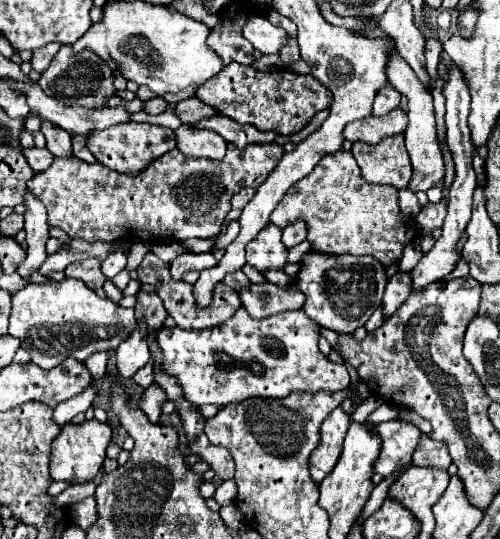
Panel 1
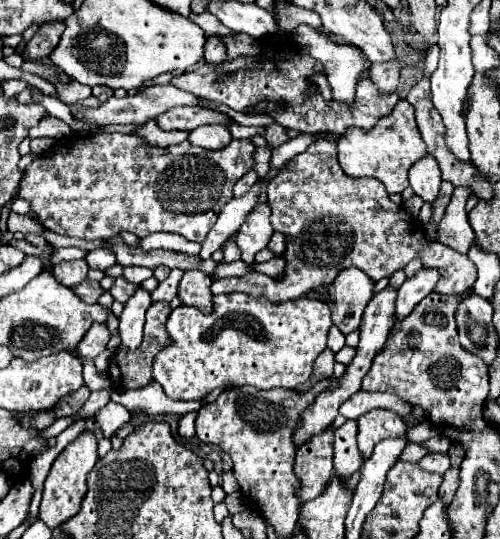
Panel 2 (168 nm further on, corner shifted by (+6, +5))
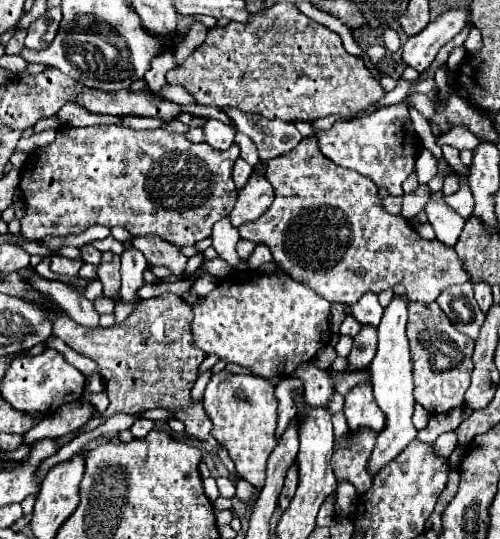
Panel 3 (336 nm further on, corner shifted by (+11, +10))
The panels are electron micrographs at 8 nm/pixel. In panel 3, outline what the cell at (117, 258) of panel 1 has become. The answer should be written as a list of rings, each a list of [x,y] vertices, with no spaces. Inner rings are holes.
[[[92,244],[80,248],[80,258],[82,258],[82,262],[86,262],[86,264],[98,266],[98,264],[100,264],[100,256],[102,256],[102,252],[96,250]]]

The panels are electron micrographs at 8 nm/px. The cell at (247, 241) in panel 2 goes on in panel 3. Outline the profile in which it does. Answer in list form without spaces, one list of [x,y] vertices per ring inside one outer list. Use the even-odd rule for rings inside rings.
[[[258,164],[254,166],[254,174],[248,178],[246,186],[238,190],[238,200],[234,204],[234,210],[230,212],[230,222],[234,226],[240,226],[244,222],[260,218],[268,210],[268,204],[272,204],[272,200],[274,190],[266,180],[262,164]]]

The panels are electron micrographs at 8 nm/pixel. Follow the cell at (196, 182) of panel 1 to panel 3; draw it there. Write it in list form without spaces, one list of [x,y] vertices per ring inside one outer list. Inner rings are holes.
[[[60,126],[56,140],[34,150],[20,170],[20,190],[26,214],[20,218],[20,234],[26,240],[46,236],[80,234],[88,226],[122,226],[132,236],[158,234],[176,246],[194,246],[212,236],[212,226],[232,212],[238,190],[232,180],[232,166],[240,148],[232,144],[220,152],[208,144],[194,144],[184,134],[168,130],[132,130],[126,126]]]

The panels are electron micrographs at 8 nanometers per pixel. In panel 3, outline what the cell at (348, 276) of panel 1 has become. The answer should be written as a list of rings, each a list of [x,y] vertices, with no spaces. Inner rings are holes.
[[[346,316],[346,320],[340,326],[340,334],[346,334],[346,336],[354,338],[358,332],[360,332],[360,324],[352,316]]]

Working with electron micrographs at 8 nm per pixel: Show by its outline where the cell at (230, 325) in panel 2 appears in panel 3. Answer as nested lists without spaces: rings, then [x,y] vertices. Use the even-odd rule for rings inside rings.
[[[250,270],[230,272],[208,296],[204,296],[200,304],[192,306],[192,310],[192,336],[196,348],[204,350],[206,354],[218,354],[220,360],[246,366],[256,376],[262,376],[266,380],[270,380],[272,376],[290,376],[296,366],[300,366],[302,362],[310,362],[316,352],[324,346],[328,336],[326,330],[330,328],[330,302],[312,292],[308,286],[292,280],[282,270],[274,274],[260,274]]]

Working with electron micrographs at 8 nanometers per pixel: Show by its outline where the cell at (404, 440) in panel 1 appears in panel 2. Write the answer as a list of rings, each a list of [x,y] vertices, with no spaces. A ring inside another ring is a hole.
[[[373,409],[357,419],[359,423],[359,433],[357,433],[357,443],[363,459],[371,457],[373,447],[383,441],[383,439],[397,439],[405,437],[407,425],[397,415],[395,411],[385,411],[385,409]]]

